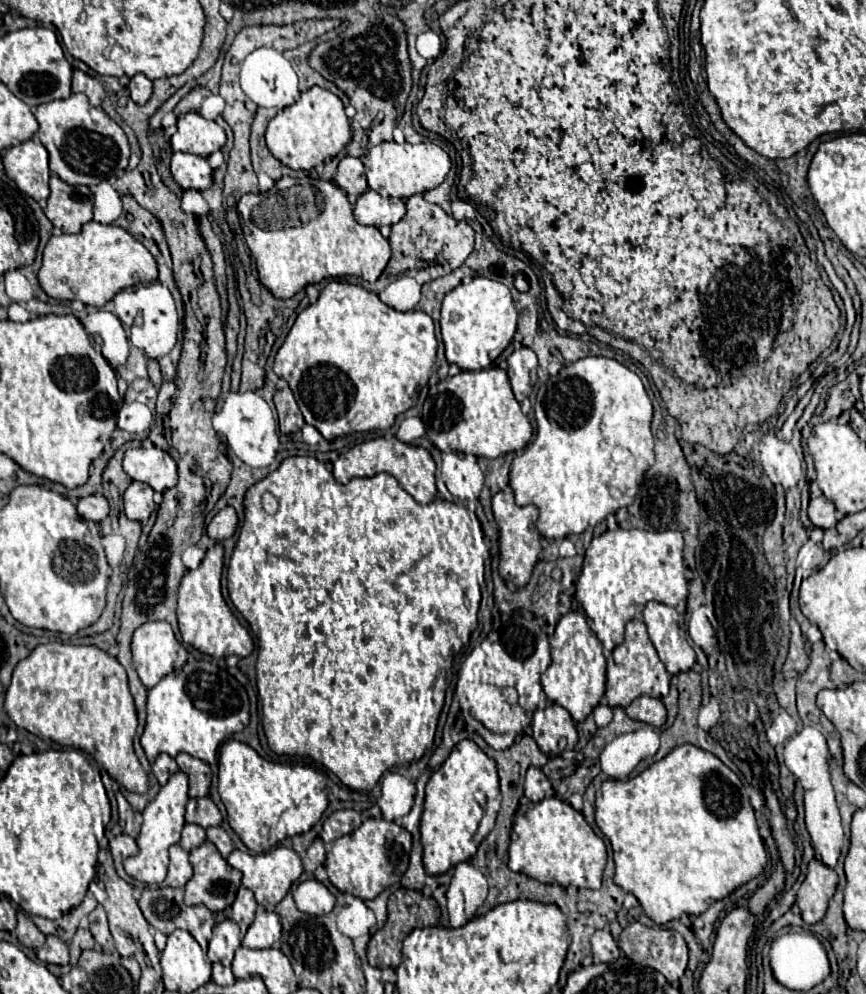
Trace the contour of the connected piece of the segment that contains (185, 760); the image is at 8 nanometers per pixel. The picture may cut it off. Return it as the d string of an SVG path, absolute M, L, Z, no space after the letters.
M185 752L177 754L177 764L179 770L187 774L189 778L189 796L191 798L203 798L209 796L209 786L211 786L211 768L203 760L197 760Z

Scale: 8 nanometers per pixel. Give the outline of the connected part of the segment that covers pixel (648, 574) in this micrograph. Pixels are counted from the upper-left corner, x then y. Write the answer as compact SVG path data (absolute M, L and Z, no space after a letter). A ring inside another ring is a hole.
M617 528L607 530L589 542L575 582L577 602L583 606L591 630L607 652L623 642L625 624L637 618L647 602L655 600L677 606L677 602L687 598L683 570L683 538L679 530L645 532Z

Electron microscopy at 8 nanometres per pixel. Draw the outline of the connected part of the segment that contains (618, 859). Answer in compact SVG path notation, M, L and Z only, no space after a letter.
M683 744L683 746L673 748L665 758L661 758L655 764L651 764L649 768L645 768L635 778L629 778L629 780L623 780L623 782L621 780L605 780L603 786L597 792L597 802L595 804L597 804L595 822L597 822L599 830L603 832L603 836L611 842L611 848L613 848L615 884L619 884L625 892L635 894L639 904L643 906L643 912L655 924L665 924L665 922L669 922L673 918L681 918L683 914L703 914L709 908L711 902L729 896L735 888L739 888L741 884L745 884L751 878L755 878L765 868L765 864L767 864L767 852L765 852L763 840L759 836L759 828L755 830L755 814L753 814L753 808L749 804L749 796L747 796L741 780L717 756L713 756L711 752L705 752L705 750L697 748L697 746Z

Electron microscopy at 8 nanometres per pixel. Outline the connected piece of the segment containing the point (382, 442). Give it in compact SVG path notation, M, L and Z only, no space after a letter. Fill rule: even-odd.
M381 436L381 438L375 438L375 440L367 440L359 446L353 446L349 452L341 454L333 462L333 476L341 484L347 484L351 478L357 478L357 476L375 476L379 472L393 474L399 480L399 484L419 504L429 504L437 494L437 488L435 488L435 462L433 462L431 454L423 446L413 446L413 444L399 442L395 436Z

